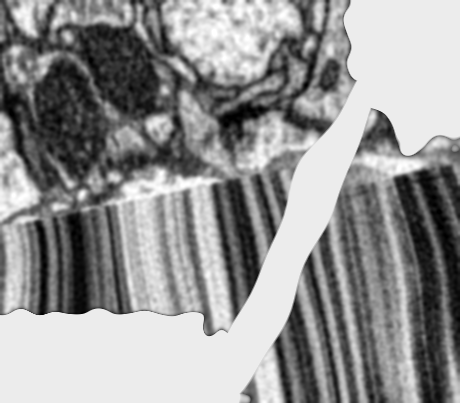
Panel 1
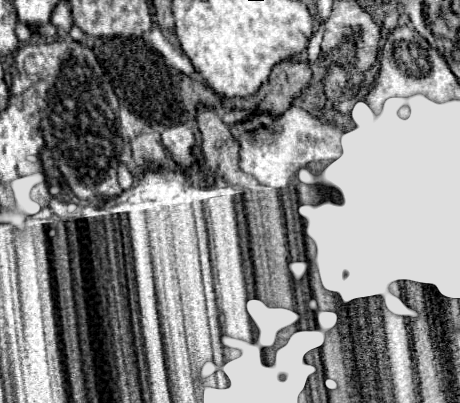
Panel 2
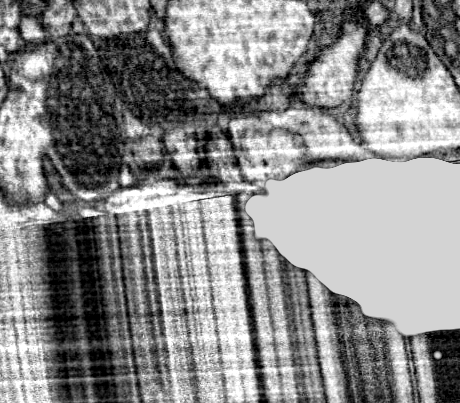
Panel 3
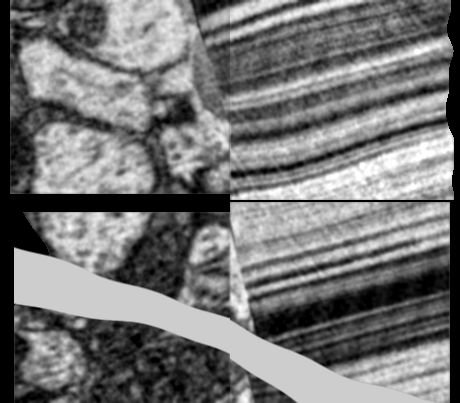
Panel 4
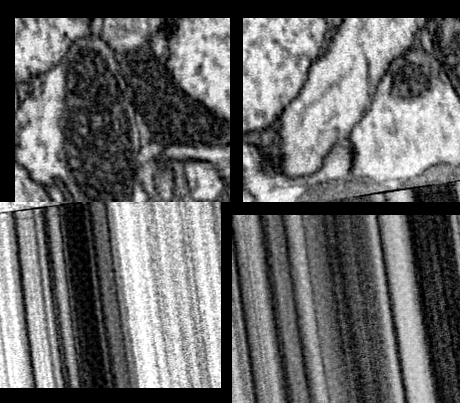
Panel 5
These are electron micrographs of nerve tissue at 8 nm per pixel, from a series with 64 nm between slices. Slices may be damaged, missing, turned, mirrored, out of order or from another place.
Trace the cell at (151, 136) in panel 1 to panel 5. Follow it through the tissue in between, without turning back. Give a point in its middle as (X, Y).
(204, 181)

